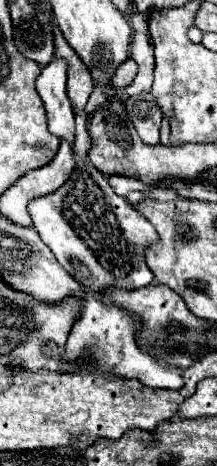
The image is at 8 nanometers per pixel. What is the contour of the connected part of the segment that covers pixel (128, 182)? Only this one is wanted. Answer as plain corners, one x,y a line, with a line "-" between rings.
110,176
108,182
110,182
110,186
114,188
114,192
116,192
118,196
122,196
122,198
124,198
130,190
148,190
148,188
150,188
150,186
146,186
146,184
138,182
138,180
124,178
124,176

